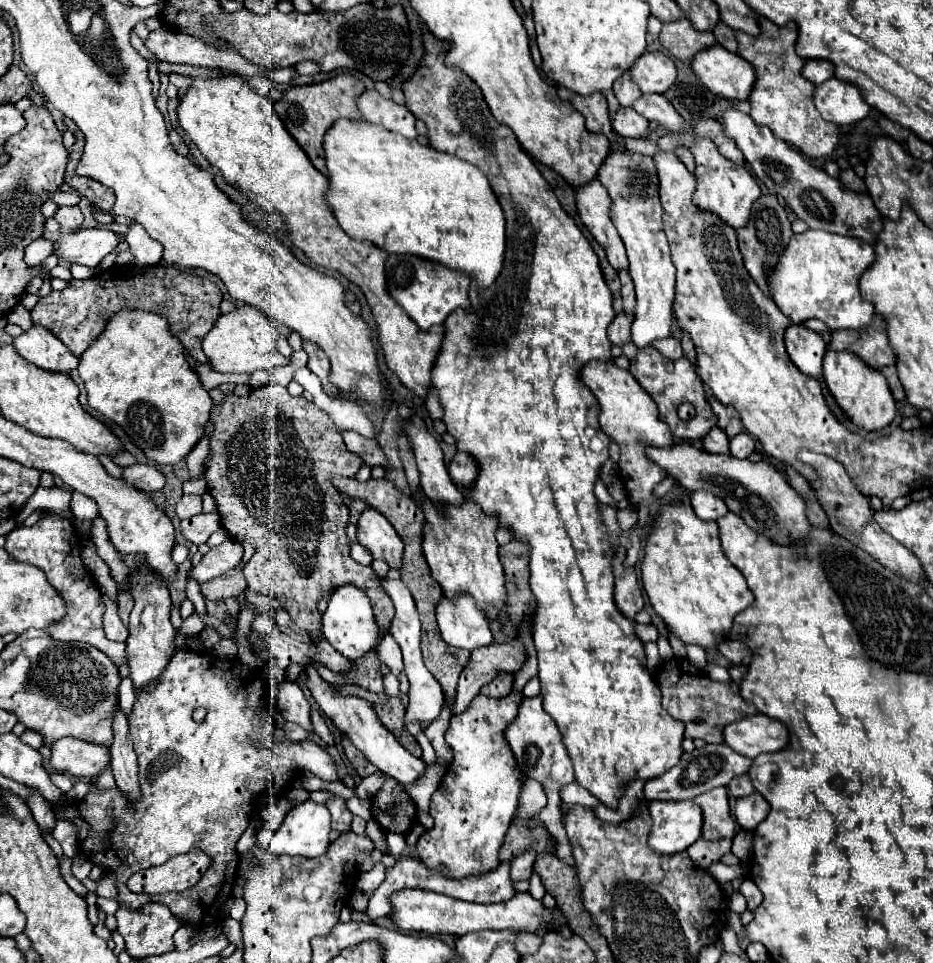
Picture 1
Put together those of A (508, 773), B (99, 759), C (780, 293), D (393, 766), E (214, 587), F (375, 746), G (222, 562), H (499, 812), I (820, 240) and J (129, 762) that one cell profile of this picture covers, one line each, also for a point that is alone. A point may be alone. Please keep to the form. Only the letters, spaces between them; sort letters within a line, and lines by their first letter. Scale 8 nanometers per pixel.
A H
B
C I
D F
E
G
J

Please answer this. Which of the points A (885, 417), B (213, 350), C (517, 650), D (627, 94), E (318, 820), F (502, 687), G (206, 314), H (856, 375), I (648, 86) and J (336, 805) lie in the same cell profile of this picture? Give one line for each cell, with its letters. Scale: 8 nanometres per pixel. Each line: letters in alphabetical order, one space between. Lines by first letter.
A H
B
C
D
E
F
G
I
J

